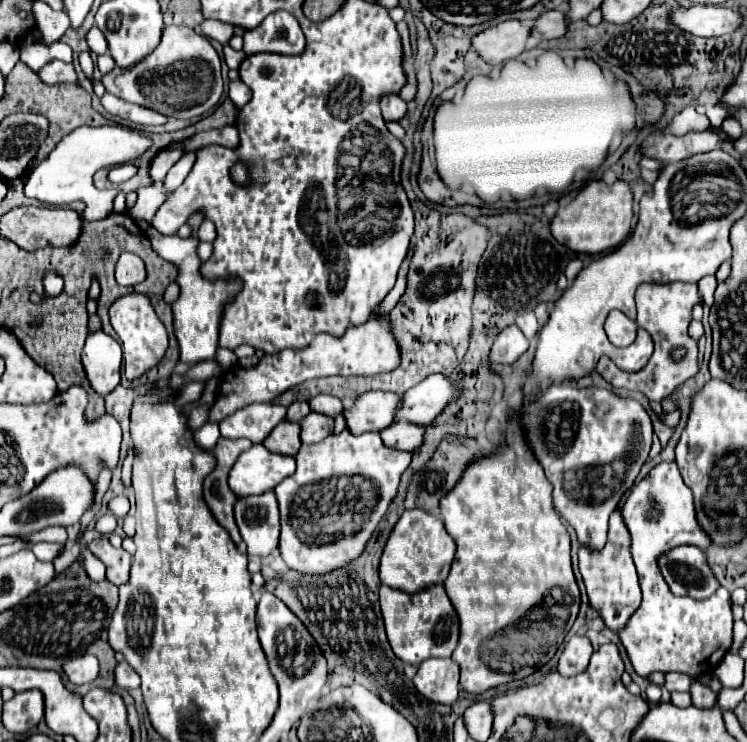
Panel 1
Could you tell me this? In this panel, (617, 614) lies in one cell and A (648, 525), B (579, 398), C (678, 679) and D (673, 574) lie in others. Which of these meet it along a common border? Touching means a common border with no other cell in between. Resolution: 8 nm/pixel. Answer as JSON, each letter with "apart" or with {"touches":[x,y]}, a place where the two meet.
{"A":{"touches":[635,569]},"B":{"touches":[606,537]},"C":"apart","D":"apart"}

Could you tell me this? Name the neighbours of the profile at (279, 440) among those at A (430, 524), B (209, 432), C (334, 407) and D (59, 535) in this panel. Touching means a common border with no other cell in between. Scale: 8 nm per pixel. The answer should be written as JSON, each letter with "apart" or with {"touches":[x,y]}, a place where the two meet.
{"A":"apart","B":"apart","C":"apart","D":"apart"}

